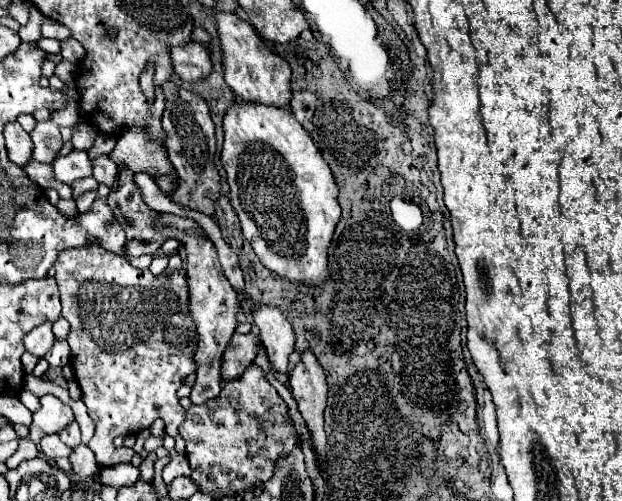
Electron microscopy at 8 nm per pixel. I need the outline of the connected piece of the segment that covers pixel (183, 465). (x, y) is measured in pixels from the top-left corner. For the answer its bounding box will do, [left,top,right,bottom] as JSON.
[163,454,191,484]

